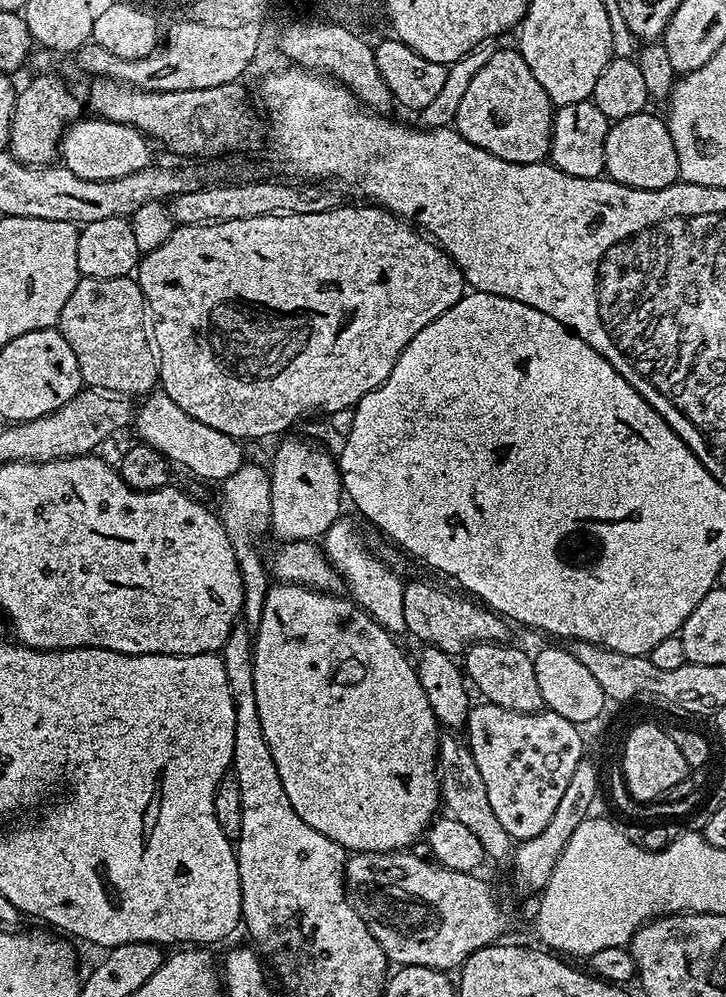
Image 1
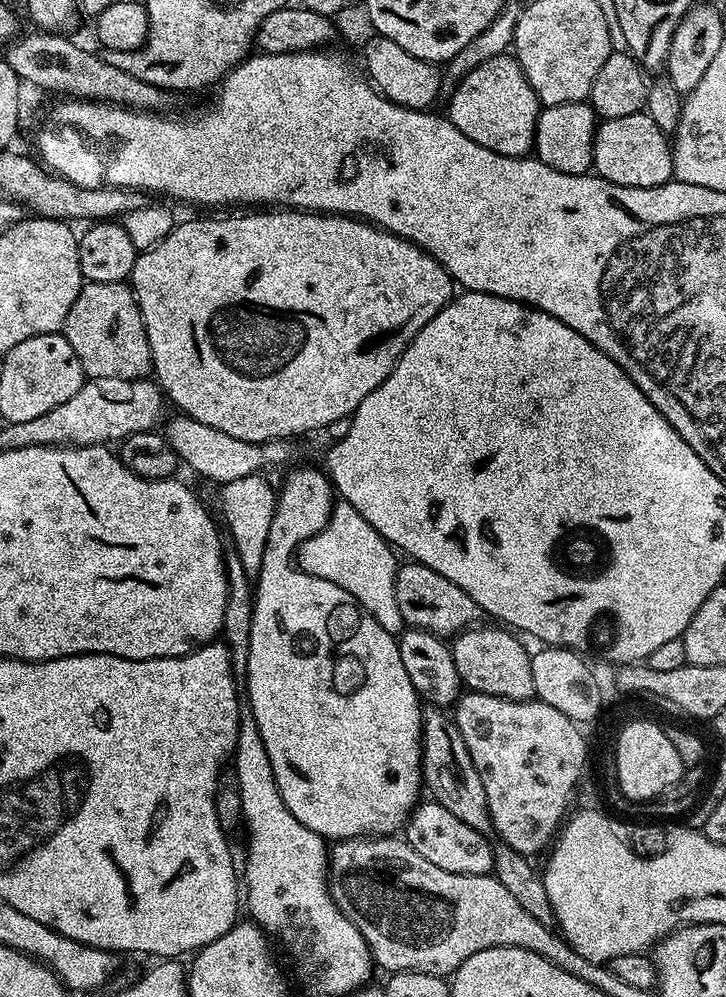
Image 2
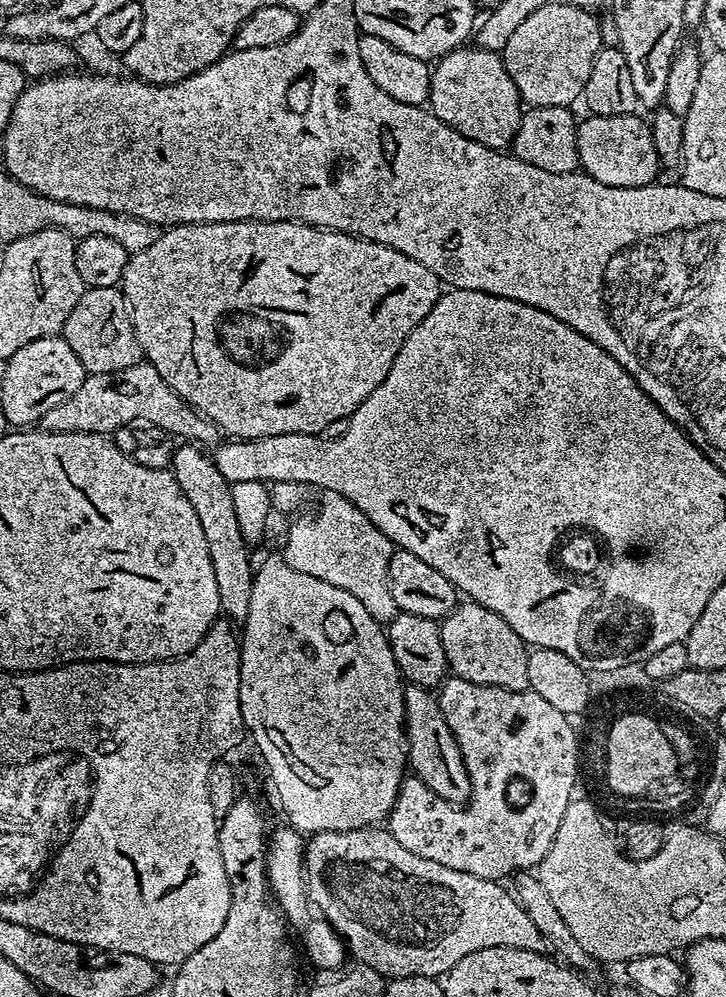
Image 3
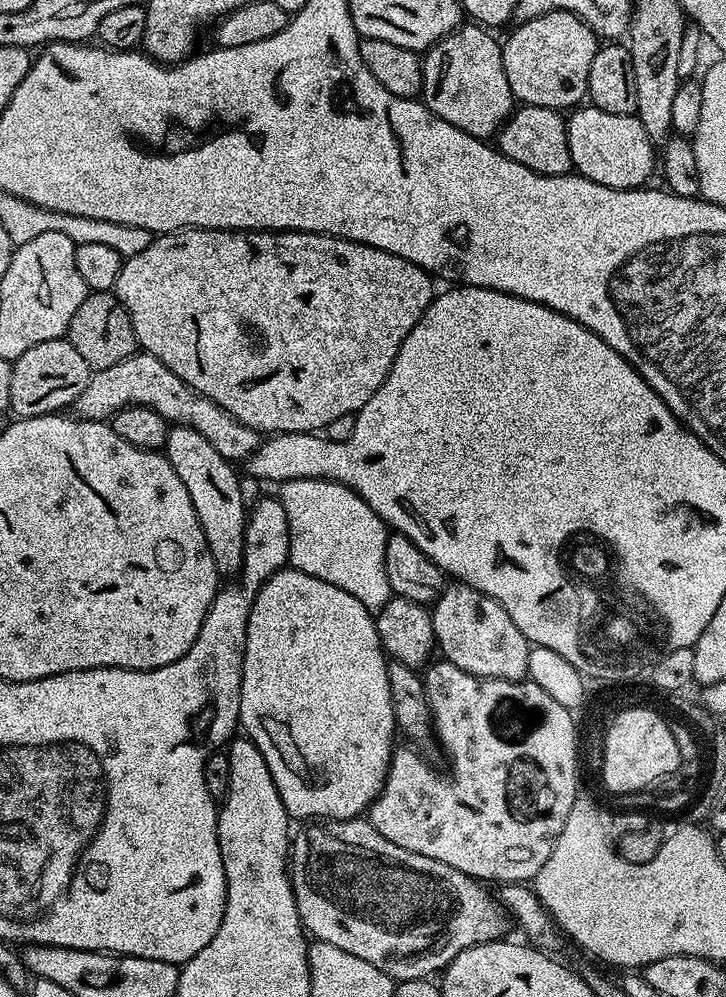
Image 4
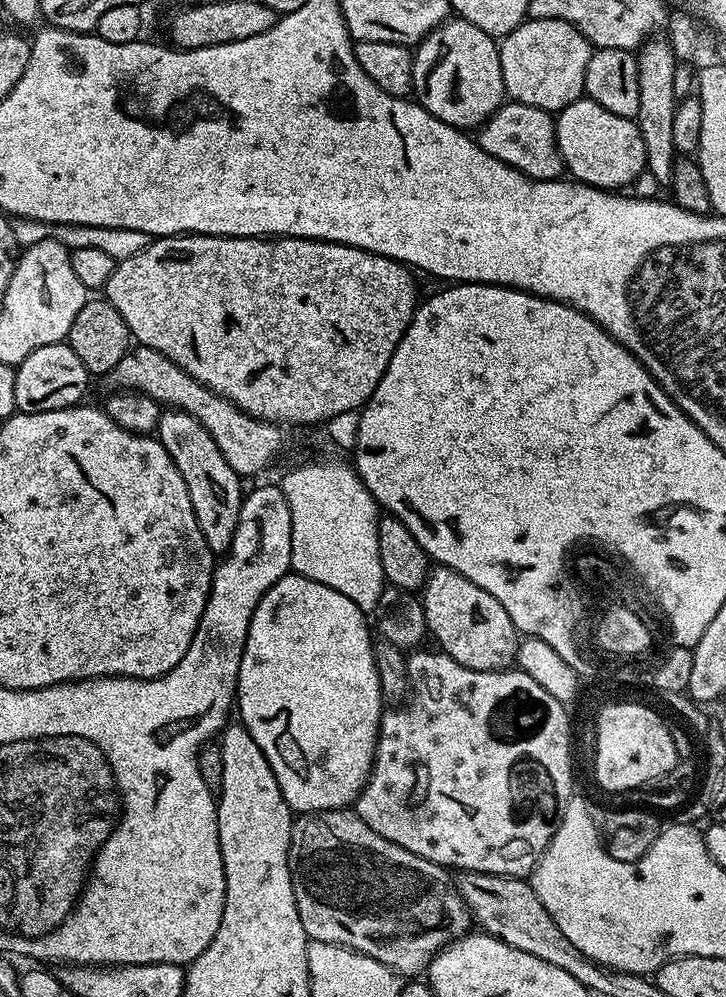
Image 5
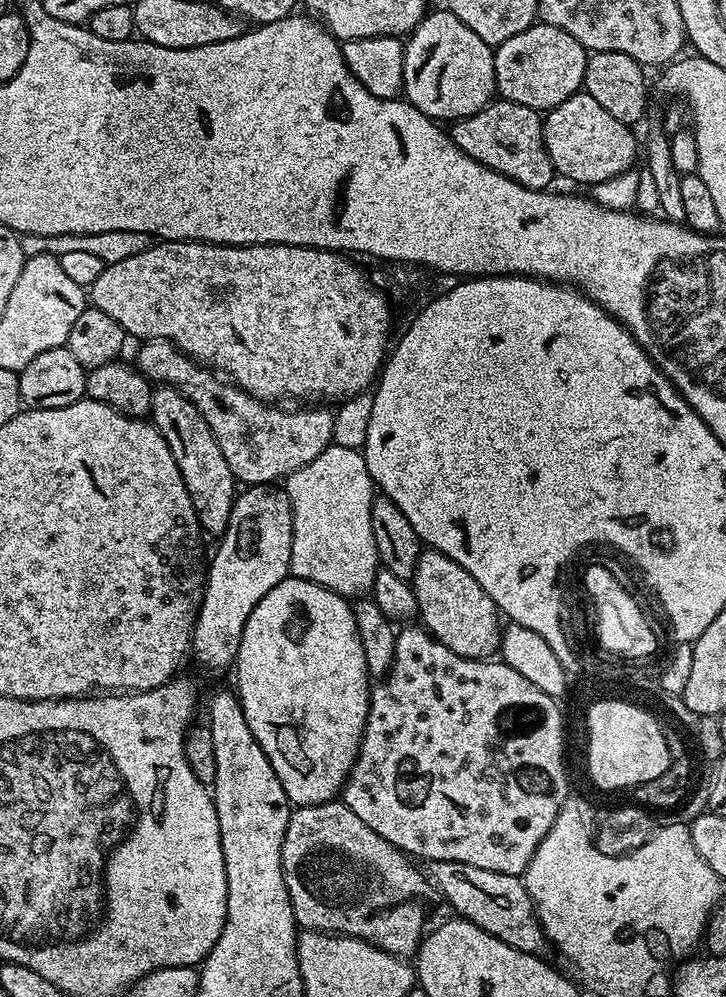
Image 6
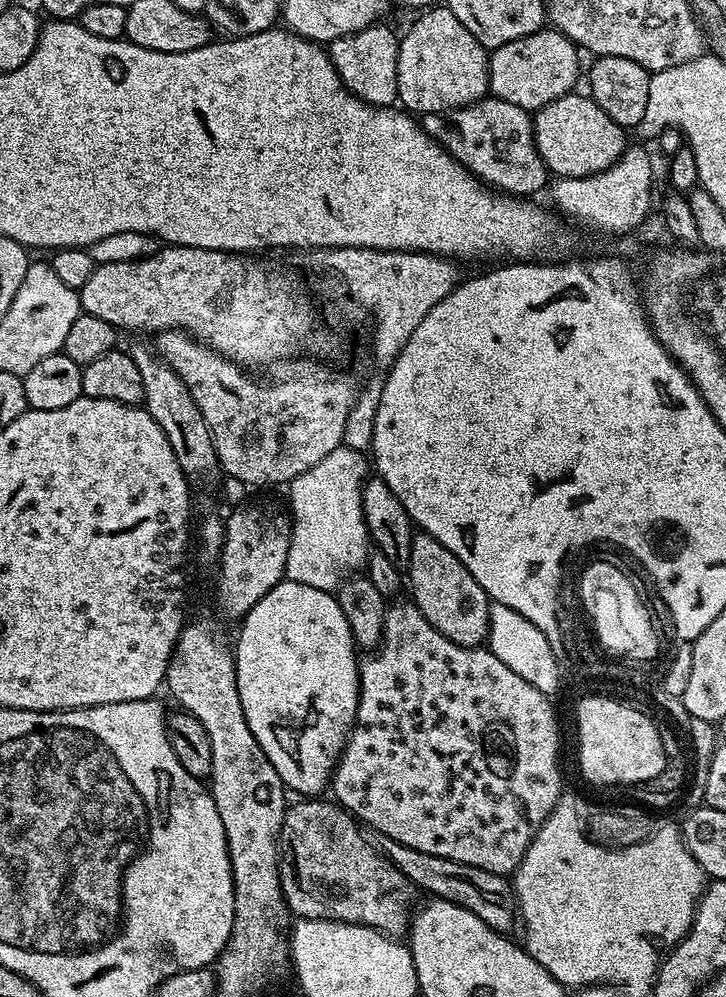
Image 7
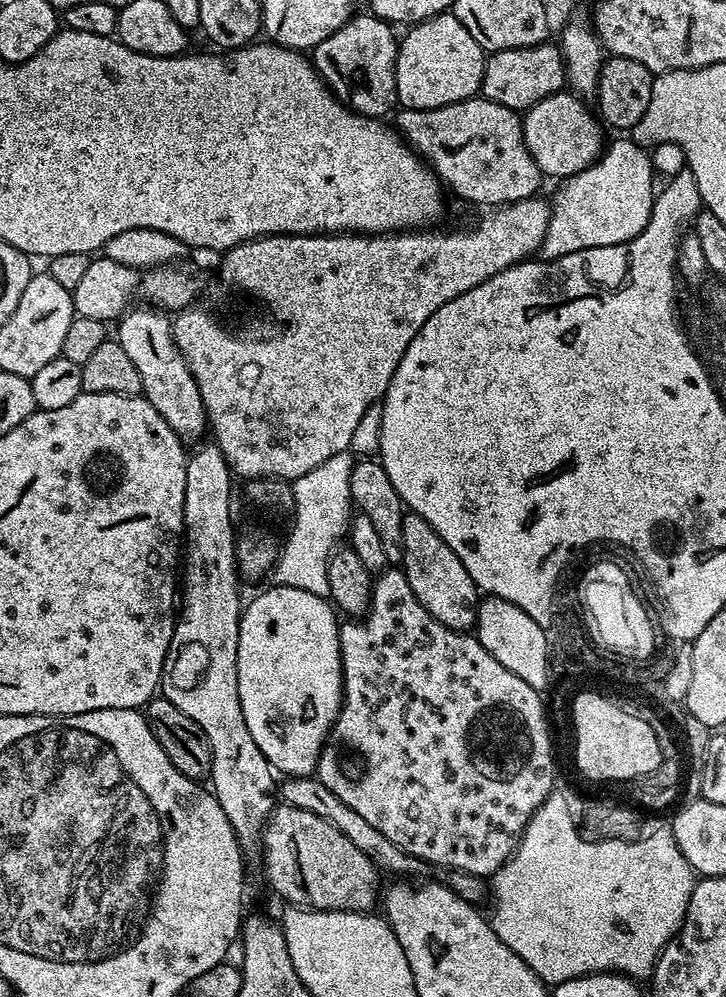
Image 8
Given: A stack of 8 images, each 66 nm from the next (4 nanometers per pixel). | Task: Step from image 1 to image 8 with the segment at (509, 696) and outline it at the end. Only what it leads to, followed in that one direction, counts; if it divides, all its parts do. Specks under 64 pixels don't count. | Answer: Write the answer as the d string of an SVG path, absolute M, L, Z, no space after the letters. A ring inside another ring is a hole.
M408 512L402 522L402 546L402 571L406 582L410 582L410 590L414 590L414 598L418 598L418 602L426 606L426 610L430 610L432 617L442 622L442 626L455 632L475 629L478 607L476 583L470 578L466 566L462 566L458 554L454 554L454 550L438 538L434 526L430 526L426 518Z

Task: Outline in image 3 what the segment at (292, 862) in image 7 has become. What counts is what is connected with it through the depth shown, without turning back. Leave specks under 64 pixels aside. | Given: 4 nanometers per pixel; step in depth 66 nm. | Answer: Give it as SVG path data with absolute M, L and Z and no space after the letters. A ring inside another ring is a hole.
M373 826L371 828L359 828L358 830L326 830L315 833L307 841L304 850L304 870L308 877L308 898L312 907L327 920L332 928L336 929L344 940L347 951L357 956L357 961L363 962L367 967L373 968L381 978L395 978L398 976L431 976L433 978L443 977L462 958L470 954L478 954L478 950L490 950L491 948L517 948L518 950L530 950L531 952L552 952L550 942L542 938L538 926L534 926L530 914L518 906L515 896L503 883L478 878L474 874L462 874L462 870L450 870L450 866L441 866L438 862L430 862L430 858L418 858L406 846L398 846L398 838L394 838L387 827Z

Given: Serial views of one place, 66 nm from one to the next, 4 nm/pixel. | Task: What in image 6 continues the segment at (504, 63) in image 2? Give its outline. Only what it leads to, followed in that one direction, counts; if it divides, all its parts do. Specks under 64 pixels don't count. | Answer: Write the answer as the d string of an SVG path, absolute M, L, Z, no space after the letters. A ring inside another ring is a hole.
M429 11L404 46L403 95L437 122L455 122L478 114L497 95L493 45L482 42L452 12Z

